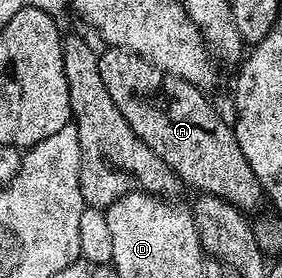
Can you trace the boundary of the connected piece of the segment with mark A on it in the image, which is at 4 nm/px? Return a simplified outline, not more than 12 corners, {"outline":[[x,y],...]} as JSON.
{"outline":[[127,49],[97,60],[127,125],[184,186],[266,202],[208,94]]}

